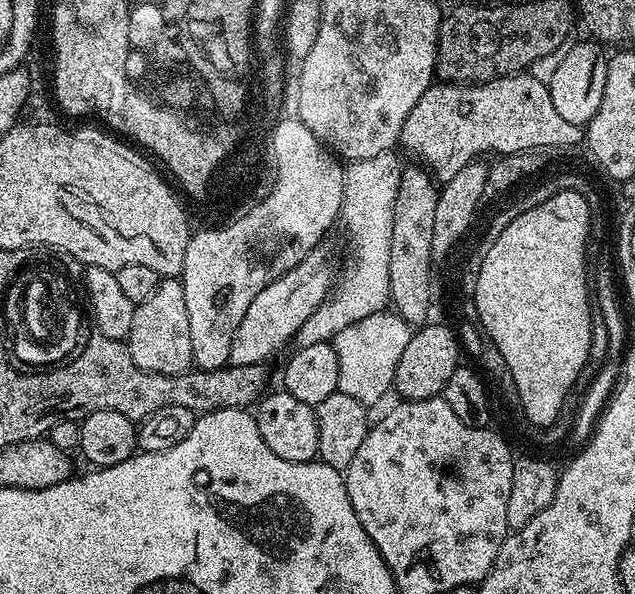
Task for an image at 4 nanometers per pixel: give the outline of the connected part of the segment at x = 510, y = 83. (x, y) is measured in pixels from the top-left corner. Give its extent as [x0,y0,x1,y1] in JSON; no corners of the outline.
[400,70,583,182]

